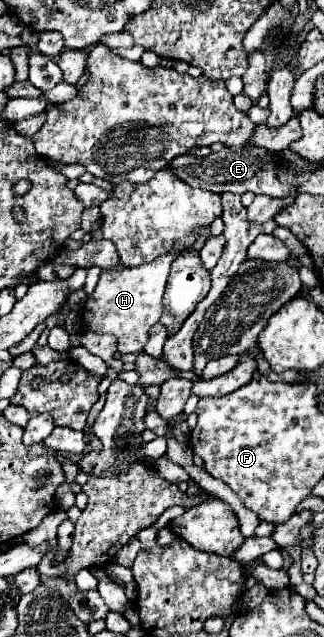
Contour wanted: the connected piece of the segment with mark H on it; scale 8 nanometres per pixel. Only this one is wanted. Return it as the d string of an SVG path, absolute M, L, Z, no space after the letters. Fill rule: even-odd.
M171 251L163 257L157 257L151 263L143 263L137 267L115 267L101 271L99 283L95 291L87 297L83 311L85 317L91 317L91 327L85 325L85 329L91 329L99 335L115 335L117 337L117 351L119 353L137 353L145 347L149 329L159 323L163 315L163 289L169 275L169 267L179 257L179 253Z

